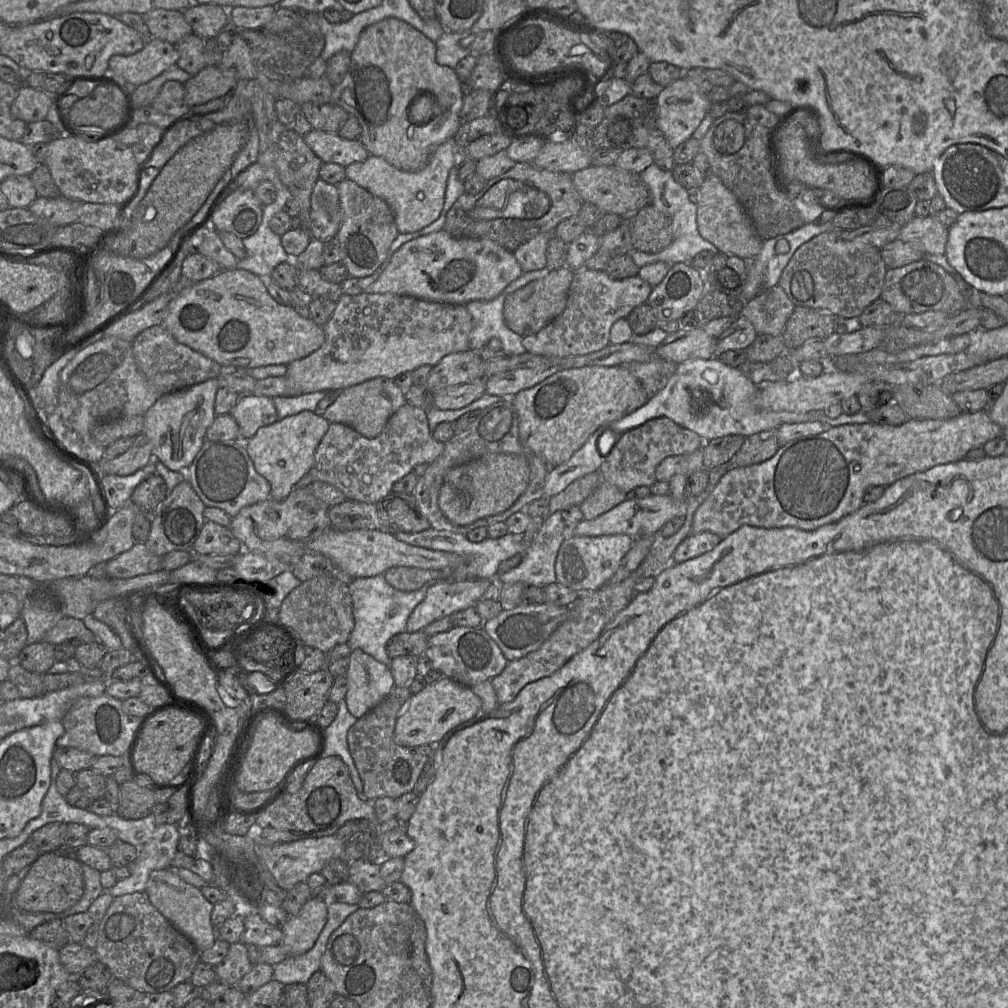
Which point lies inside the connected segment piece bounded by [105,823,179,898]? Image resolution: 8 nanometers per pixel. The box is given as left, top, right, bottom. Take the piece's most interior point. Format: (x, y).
(157, 853)

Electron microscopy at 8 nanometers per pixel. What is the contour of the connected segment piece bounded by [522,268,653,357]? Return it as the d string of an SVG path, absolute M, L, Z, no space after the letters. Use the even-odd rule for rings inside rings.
M602 270L574 271L565 310L538 333L524 337L522 345L527 352L546 357L585 355L601 350L610 344L612 325L646 303L652 289L638 275L616 280Z

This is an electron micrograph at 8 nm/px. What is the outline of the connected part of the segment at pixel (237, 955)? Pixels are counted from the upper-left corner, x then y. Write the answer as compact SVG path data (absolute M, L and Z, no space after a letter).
M238 941L230 944L226 957L214 969L217 980L228 986L237 986L252 966L246 945Z

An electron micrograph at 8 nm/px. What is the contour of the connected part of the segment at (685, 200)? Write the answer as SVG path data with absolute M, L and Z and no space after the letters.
M653 163L640 173L640 177L651 192L651 204L671 220L673 241L667 248L658 253L648 254L636 250L628 253L639 268L658 261L669 264L690 263L693 257L701 251L719 253L719 250L712 243L702 238L699 234L697 228L697 204L690 202L687 189L674 180L671 171L663 170Z

